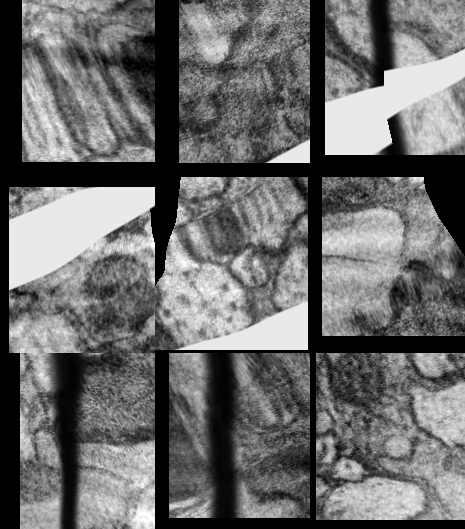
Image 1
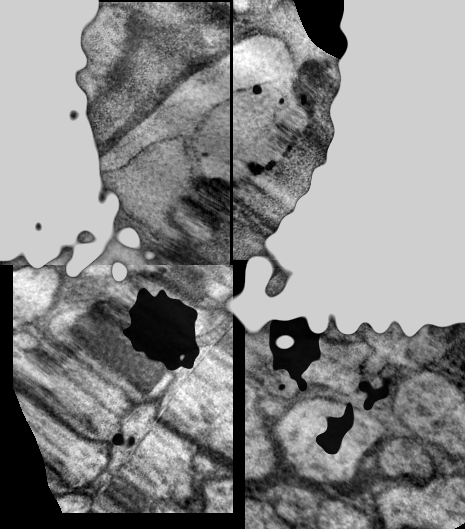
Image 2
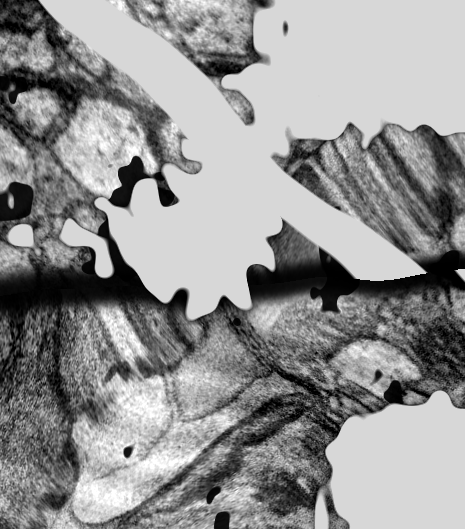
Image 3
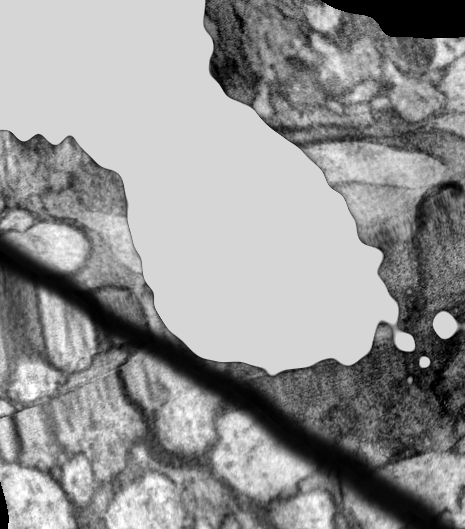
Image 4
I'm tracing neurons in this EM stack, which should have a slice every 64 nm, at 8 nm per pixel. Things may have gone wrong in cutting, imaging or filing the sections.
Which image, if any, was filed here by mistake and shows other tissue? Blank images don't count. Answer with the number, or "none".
none

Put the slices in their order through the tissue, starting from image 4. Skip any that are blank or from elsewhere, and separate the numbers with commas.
4, 3, 2, 1

